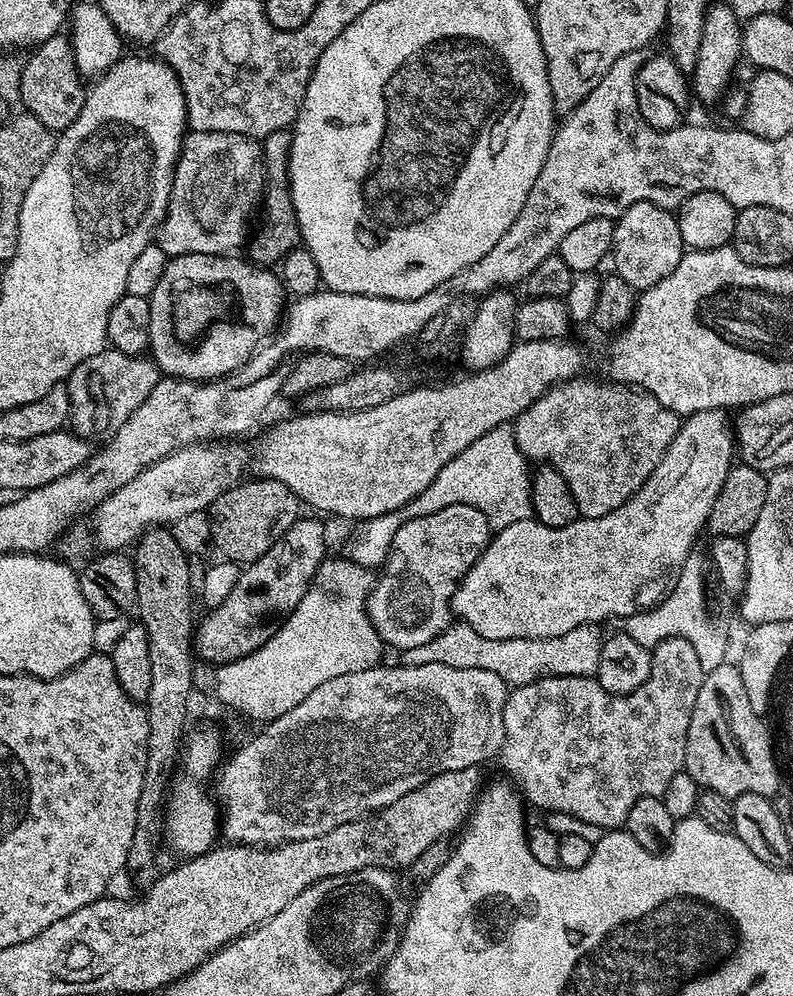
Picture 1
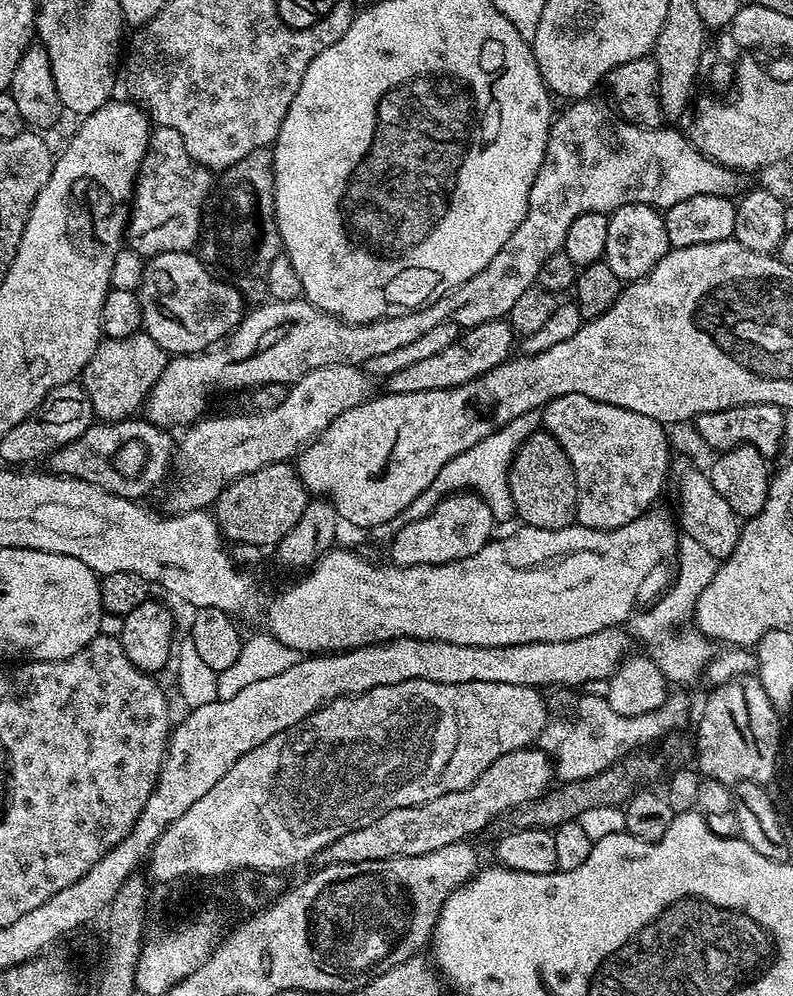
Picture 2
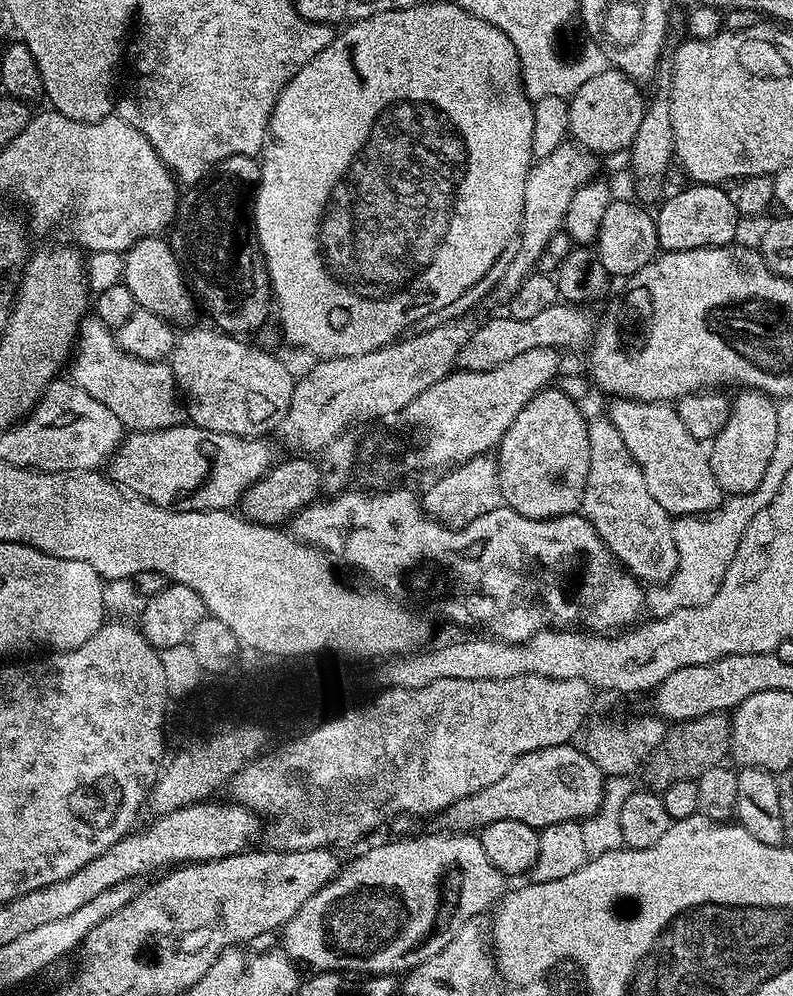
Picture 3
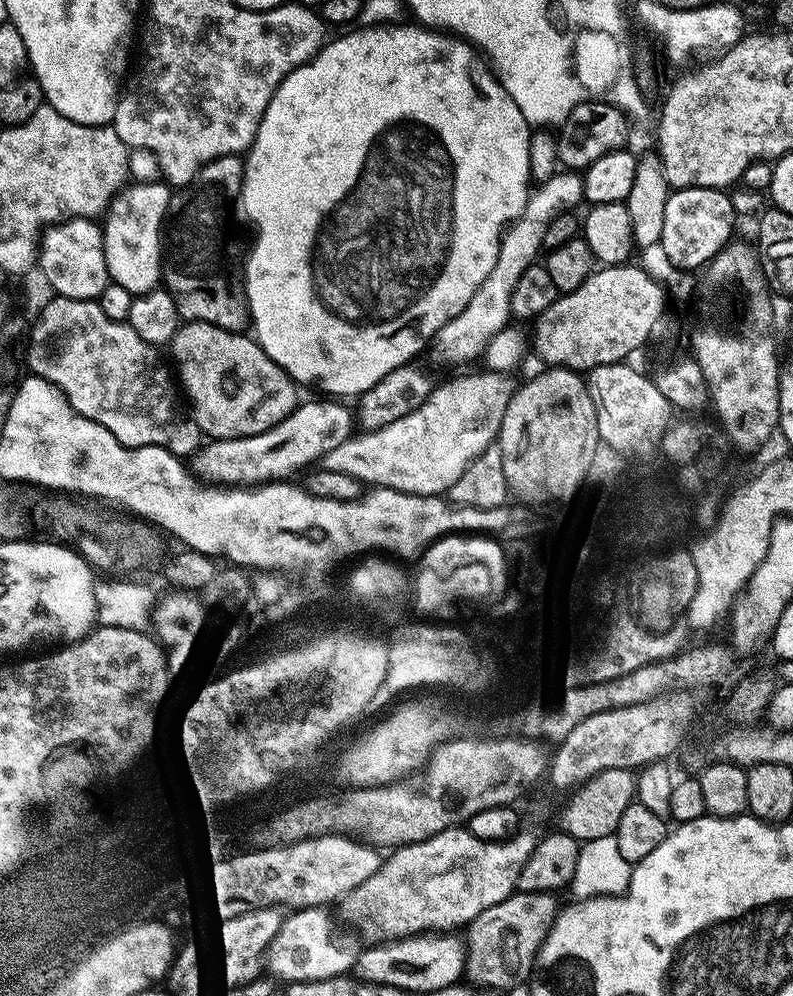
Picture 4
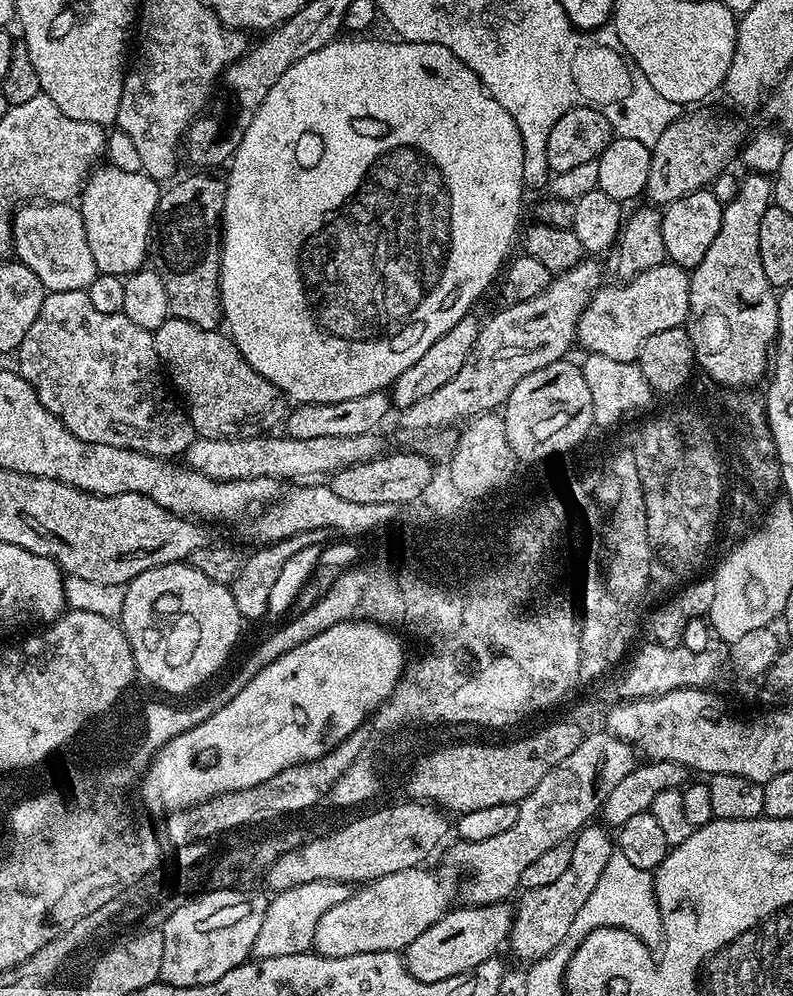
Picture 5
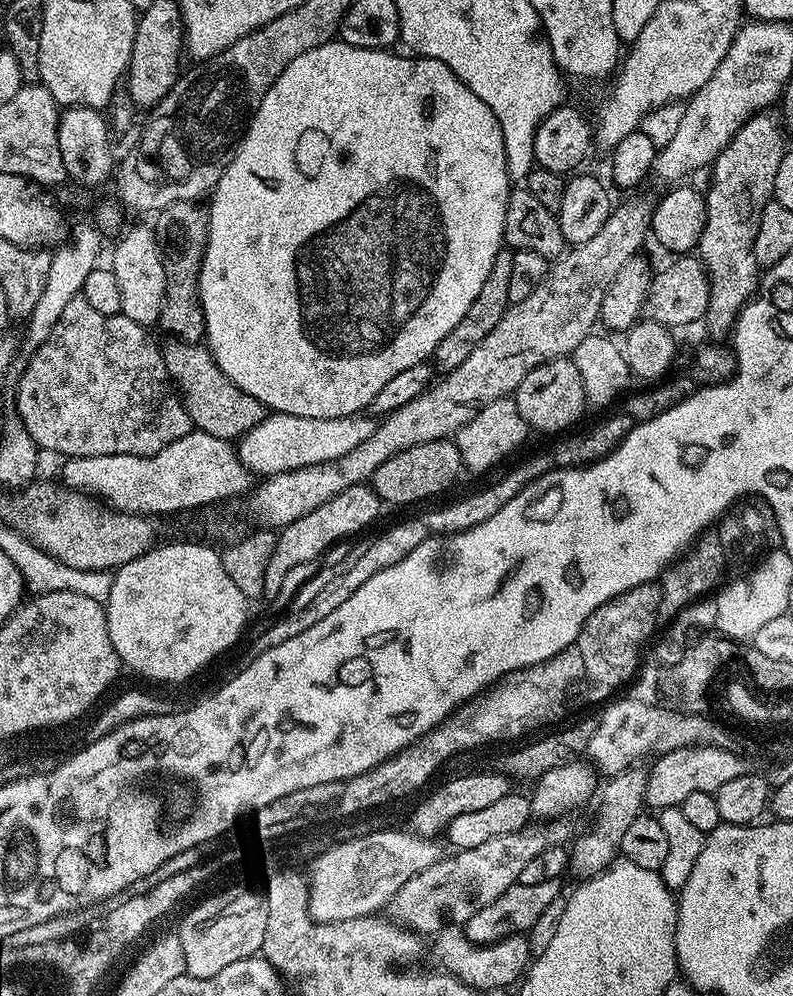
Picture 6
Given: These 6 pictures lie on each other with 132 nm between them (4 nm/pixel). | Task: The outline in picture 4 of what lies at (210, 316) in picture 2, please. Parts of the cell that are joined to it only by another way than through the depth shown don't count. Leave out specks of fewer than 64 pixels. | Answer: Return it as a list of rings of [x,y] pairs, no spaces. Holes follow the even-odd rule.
[[[159,183],[129,187],[112,201],[102,220],[106,266],[111,283],[126,286],[126,290],[133,294],[153,291],[162,280],[162,225],[173,189],[167,183]]]

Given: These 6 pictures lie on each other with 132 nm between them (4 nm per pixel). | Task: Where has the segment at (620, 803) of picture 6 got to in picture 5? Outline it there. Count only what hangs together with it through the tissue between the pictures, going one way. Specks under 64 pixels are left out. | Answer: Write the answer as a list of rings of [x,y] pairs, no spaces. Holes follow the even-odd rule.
[[[589,823],[576,833],[572,840],[574,858],[570,858],[569,868],[558,879],[550,882],[550,886],[527,889],[520,905],[515,905],[512,933],[507,943],[510,948],[512,944],[512,952],[518,959],[538,961],[569,939],[578,910],[582,910],[586,898],[590,898],[594,886],[598,886],[598,878],[602,878],[602,870],[606,870],[606,862],[610,862],[614,851],[613,837],[612,840],[608,837],[609,829],[597,824]]]

